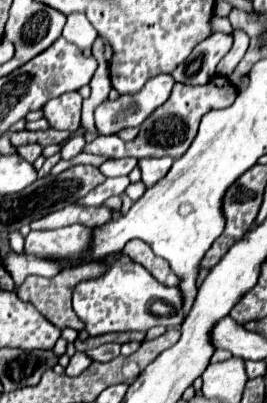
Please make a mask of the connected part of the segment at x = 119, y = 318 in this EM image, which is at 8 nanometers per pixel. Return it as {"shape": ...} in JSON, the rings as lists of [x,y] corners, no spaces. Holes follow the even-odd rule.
{"shape":[[[114,252],[108,254],[106,258],[98,260],[100,264],[106,264],[106,272],[100,274],[98,278],[82,280],[74,286],[72,292],[72,302],[74,302],[74,312],[78,318],[84,322],[84,330],[90,336],[100,336],[106,332],[124,332],[124,330],[150,330],[156,324],[162,324],[166,328],[176,328],[182,324],[182,294],[178,288],[168,288],[140,264],[132,262],[124,252]],[[162,300],[170,304],[170,314],[168,316],[154,316],[150,312],[150,306]]]}

